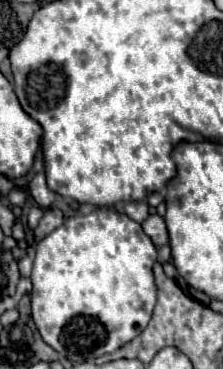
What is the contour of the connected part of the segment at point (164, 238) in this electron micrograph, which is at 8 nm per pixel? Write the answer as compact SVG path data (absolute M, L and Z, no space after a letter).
M158 214L148 216L142 222L142 228L150 236L150 240L156 244L156 248L168 244L168 230L166 230L166 224L164 224L164 218L162 216L158 216Z

